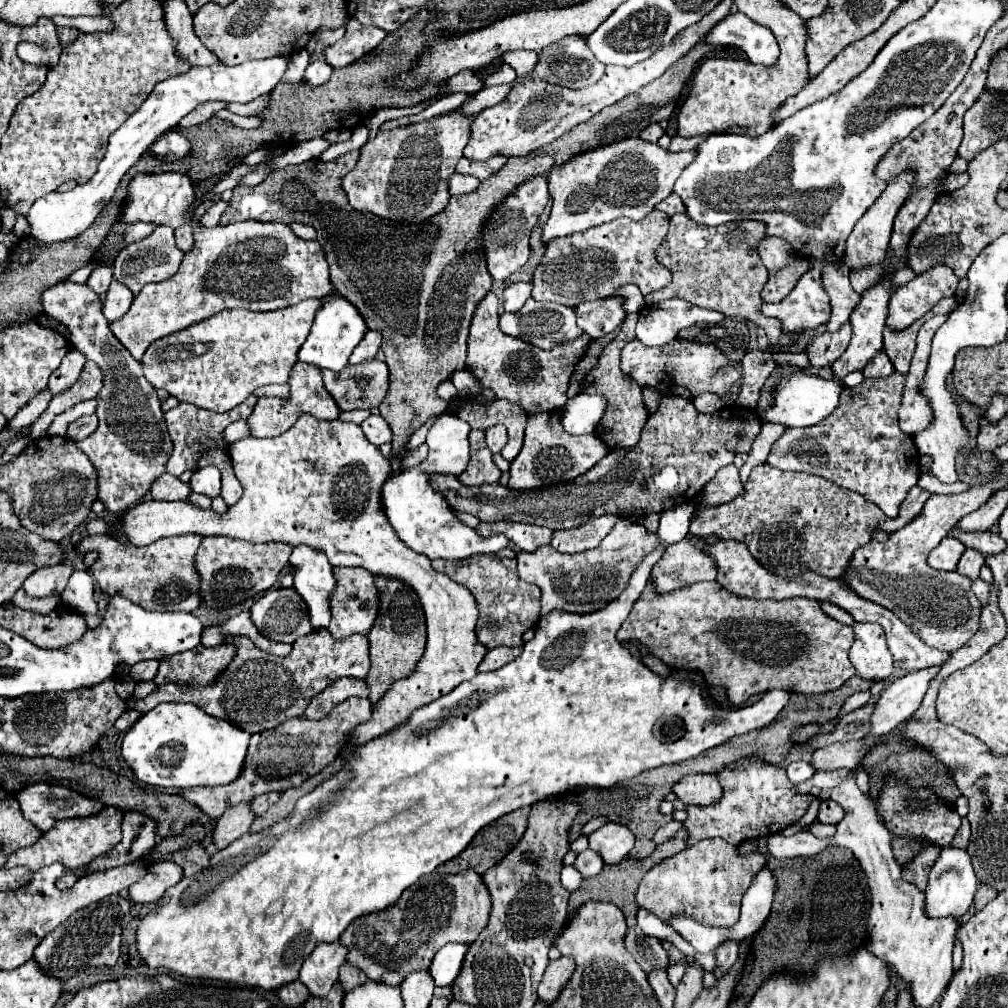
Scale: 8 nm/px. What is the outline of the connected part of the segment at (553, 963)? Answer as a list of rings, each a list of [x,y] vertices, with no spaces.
[[[562,956],[558,960],[550,960],[544,976],[542,976],[542,982],[538,984],[538,1000],[542,1002],[554,1002],[558,992],[562,990],[562,986],[568,984],[572,972],[574,972],[574,960],[568,958],[568,956]]]

